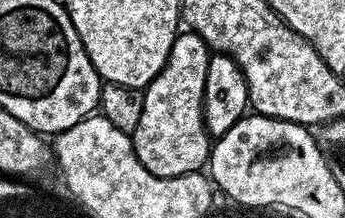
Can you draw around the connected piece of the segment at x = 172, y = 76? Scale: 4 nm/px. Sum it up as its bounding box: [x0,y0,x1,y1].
[133,32,211,178]

